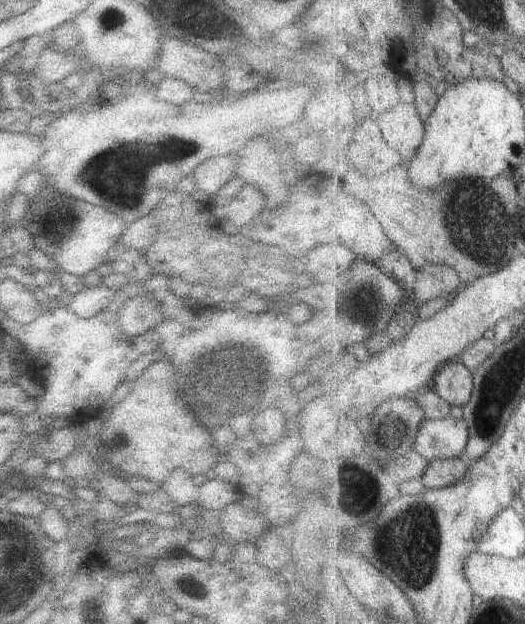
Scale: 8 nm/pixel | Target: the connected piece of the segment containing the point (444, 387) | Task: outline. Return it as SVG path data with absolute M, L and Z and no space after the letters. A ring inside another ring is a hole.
M461 359L443 365L432 386L450 405L466 407L475 396L475 372Z

